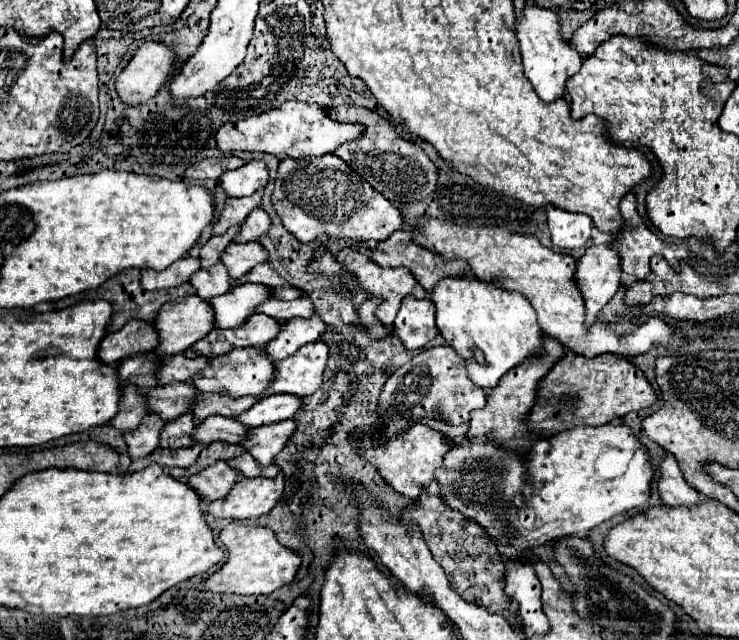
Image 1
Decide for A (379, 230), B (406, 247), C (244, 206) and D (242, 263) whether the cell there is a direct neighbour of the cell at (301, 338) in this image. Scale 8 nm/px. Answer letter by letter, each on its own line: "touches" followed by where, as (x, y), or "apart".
A: apart
B: apart
C: apart
D: apart

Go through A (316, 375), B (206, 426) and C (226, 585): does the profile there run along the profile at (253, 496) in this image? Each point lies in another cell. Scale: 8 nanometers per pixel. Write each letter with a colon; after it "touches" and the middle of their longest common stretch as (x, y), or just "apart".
A: apart
B: apart
C: touches (242, 520)

